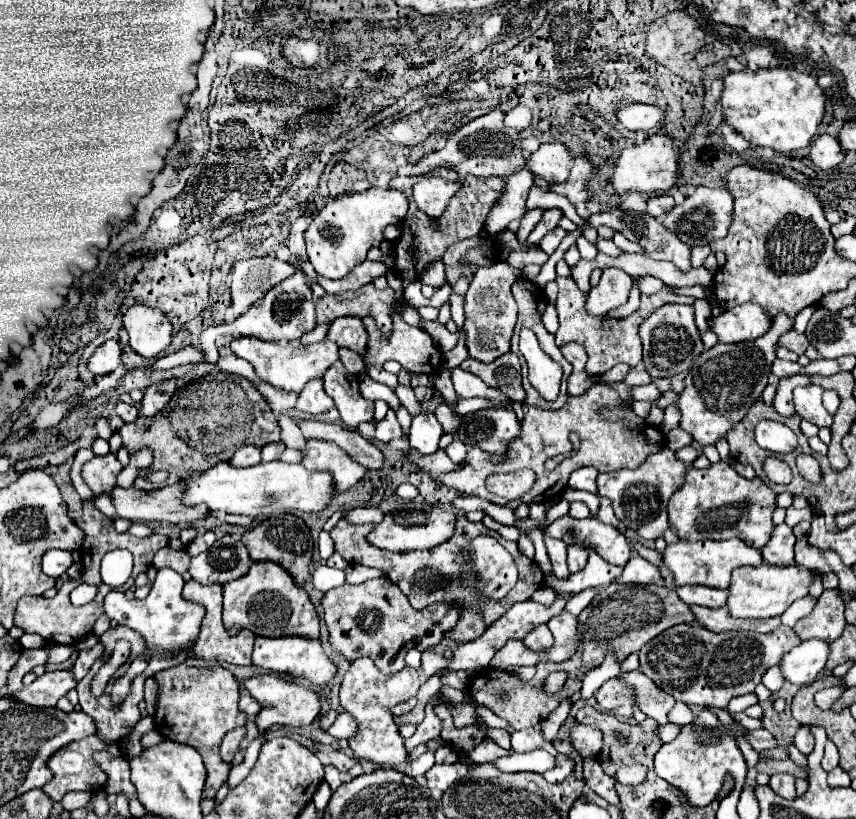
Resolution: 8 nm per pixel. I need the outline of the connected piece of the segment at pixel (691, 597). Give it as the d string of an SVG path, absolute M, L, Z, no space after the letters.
M680 586L676 588L678 596L686 604L698 604L706 608L720 608L726 604L726 590L718 588L706 588L706 586Z

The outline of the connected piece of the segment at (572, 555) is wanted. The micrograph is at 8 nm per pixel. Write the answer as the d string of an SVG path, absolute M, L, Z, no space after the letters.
M568 546L568 568L572 574L580 572L588 562L588 554L578 546Z

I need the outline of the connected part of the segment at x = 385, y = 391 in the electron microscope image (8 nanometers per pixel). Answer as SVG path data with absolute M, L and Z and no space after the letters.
M364 376L362 382L360 382L360 392L364 398L376 402L376 400L384 400L390 408L398 408L400 406L400 400L398 396L394 394L394 390L390 390L386 384L380 384L376 380L372 380L370 376Z

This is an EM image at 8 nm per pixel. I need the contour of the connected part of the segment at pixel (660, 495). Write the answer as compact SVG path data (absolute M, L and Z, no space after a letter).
M662 448L654 456L648 456L640 468L634 470L618 470L598 474L598 496L608 498L612 502L616 518L624 528L636 530L644 540L656 540L668 528L666 506L670 496L682 486L682 478L686 474L686 464L680 462L670 448Z

